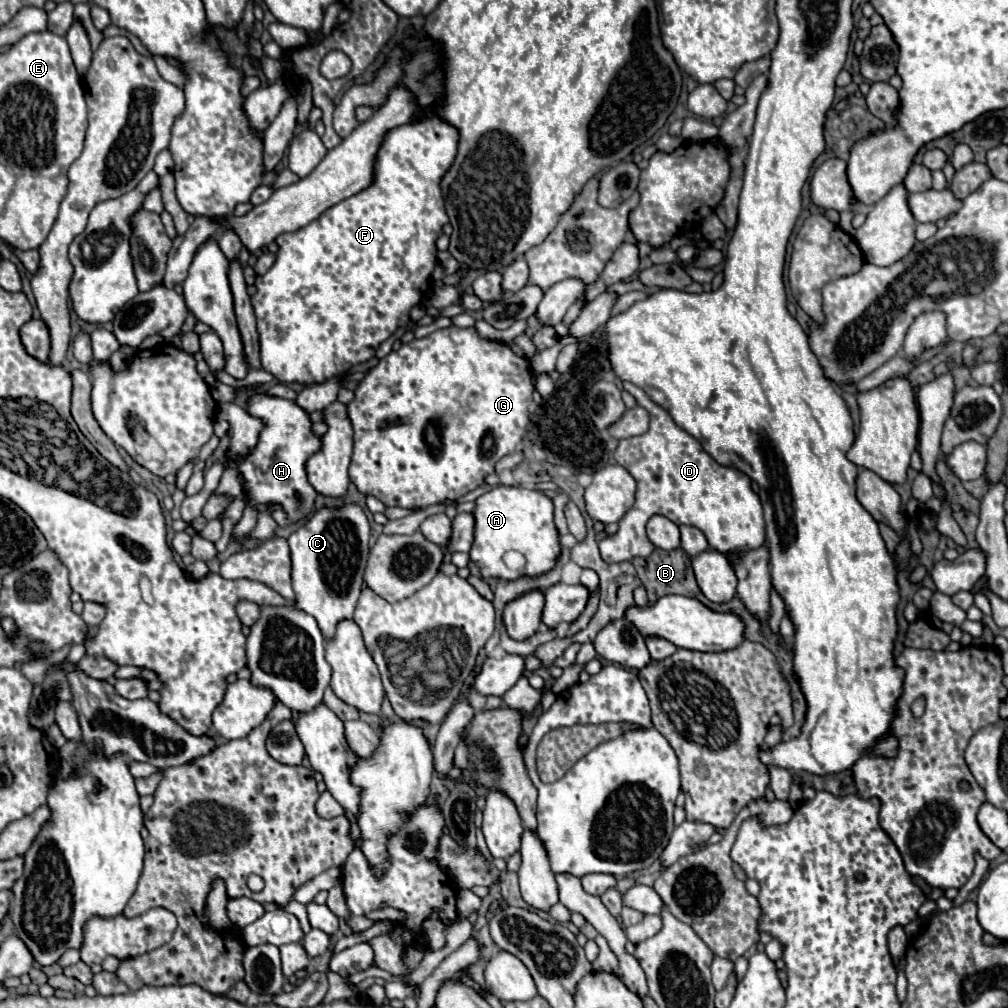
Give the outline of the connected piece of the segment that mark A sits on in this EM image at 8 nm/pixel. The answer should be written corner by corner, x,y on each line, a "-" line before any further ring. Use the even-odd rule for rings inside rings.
498,484
486,494
476,498
474,506
474,544
470,560
480,568
482,578
516,580
522,574
538,576
552,570
560,554
560,536
552,520
552,500
540,490
528,490
522,486
-
516,550
526,558
524,570
510,570
504,564
504,554

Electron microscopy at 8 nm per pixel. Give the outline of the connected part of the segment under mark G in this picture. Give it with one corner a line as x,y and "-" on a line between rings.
450,326
450,328
432,332
430,336
422,338
422,340
414,338
412,342
402,344
400,350
390,352
386,358
382,358
380,364
376,368
372,368
366,374
366,378
358,384
358,388
354,390
356,398
348,404
348,416
350,416
352,428
354,428
354,454
352,454
352,462
350,462
350,480
358,486
360,492
364,492
366,496
368,494
376,496
386,506
426,508
430,504
444,502
446,498
458,500
460,496
478,488
480,484
484,484
484,478
494,472
494,464
502,456
514,452
516,446
522,442
522,436
524,436
528,420
530,420
528,404
532,402
532,392
534,392
534,386
530,382
530,362
526,358
514,354
504,342
492,342
492,340
480,338
474,328

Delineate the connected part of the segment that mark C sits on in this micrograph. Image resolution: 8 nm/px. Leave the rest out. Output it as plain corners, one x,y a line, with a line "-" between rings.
342,504
340,508
324,506
288,538
292,552
292,586
296,592
294,604
316,618
326,638
332,636
340,620
352,618
364,584
362,576
368,558
368,540
370,524
358,504

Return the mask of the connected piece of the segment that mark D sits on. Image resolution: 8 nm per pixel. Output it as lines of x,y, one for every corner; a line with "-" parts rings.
624,382
624,390
628,390
638,406
650,414
650,428
640,436
620,440
614,452
614,460
638,482
638,490
634,506
618,522
618,532
598,542
602,560
614,564
649,556
654,546
647,538
646,522
654,514
662,514
678,526
688,524
700,528
708,538
708,544
722,554
764,544
762,504
752,490
750,478
742,470
720,466
708,452
704,452
702,444
678,428
668,412
654,404
642,388

